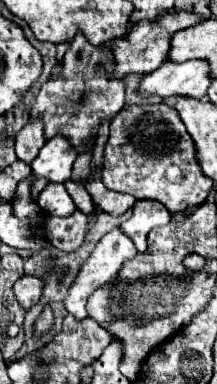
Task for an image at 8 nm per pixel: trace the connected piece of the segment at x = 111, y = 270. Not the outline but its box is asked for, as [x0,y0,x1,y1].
[64,227,138,319]

